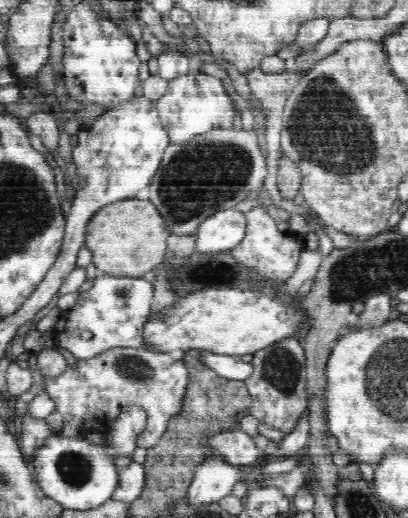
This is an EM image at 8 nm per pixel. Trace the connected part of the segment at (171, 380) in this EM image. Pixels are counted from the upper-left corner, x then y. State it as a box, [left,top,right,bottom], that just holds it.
[33,347,189,449]

